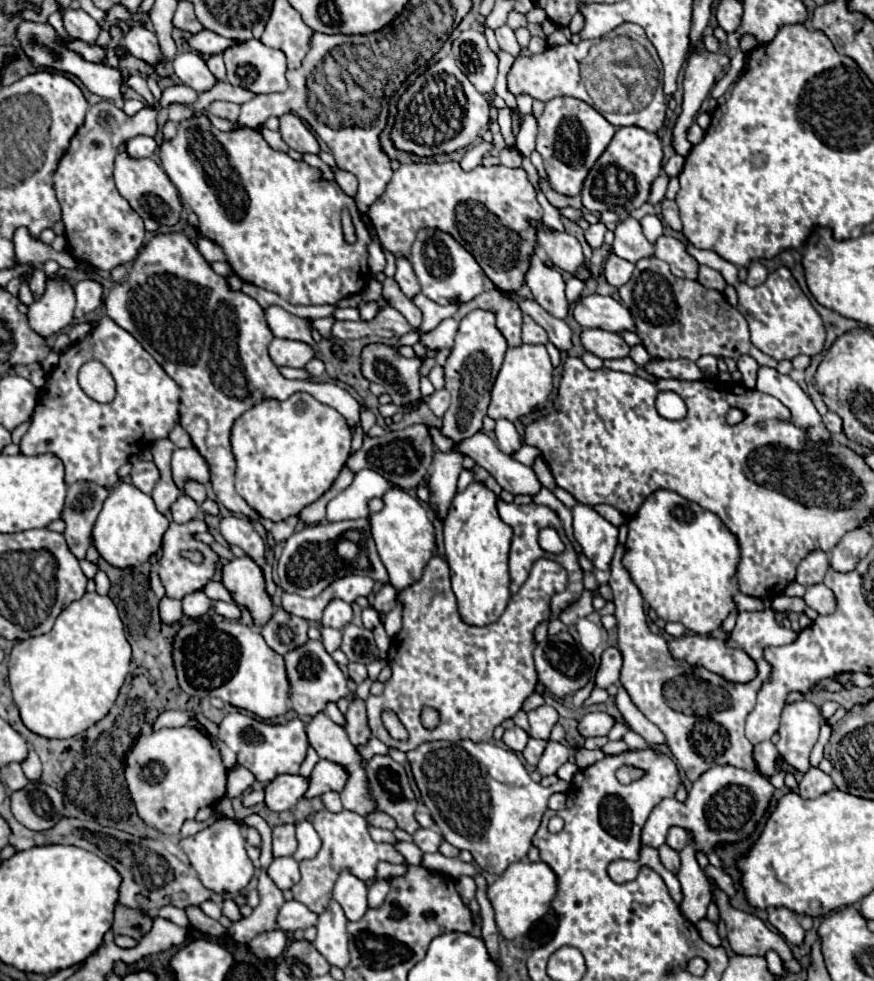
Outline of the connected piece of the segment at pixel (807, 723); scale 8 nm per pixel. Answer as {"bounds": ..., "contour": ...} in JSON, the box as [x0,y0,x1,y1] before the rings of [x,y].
{"bounds":[779,699,823,773],"contour":[[[807,699],[785,705],[779,727],[779,755],[801,773],[809,771],[809,753],[819,739],[823,715],[817,705]]]}

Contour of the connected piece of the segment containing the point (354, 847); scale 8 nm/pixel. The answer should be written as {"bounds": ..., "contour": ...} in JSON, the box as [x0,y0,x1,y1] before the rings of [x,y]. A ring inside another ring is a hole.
{"bounds":[291,809,405,913],"contour":[[[327,809],[315,813],[313,827],[319,833],[323,847],[317,853],[315,859],[301,861],[301,881],[291,889],[293,899],[307,905],[315,913],[323,913],[329,907],[333,885],[343,869],[347,869],[351,875],[361,879],[363,883],[375,879],[375,869],[379,861],[387,863],[405,863],[405,857],[389,843],[375,843],[367,831],[367,821],[361,815],[355,815],[353,811],[339,811],[331,813]]]}

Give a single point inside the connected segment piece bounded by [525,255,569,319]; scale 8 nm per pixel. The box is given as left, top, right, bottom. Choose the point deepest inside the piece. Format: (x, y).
(545, 283)

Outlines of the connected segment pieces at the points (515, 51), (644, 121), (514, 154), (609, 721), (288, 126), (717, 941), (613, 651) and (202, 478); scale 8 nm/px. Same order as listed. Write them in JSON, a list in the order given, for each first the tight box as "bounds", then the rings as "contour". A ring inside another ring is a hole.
[{"bounds":[495,25,521,57],"contour":[[[503,25],[503,27],[495,29],[495,37],[497,37],[497,43],[499,43],[499,47],[501,47],[503,51],[511,53],[513,57],[521,53],[521,47],[519,47],[519,43],[517,43],[517,39],[515,39],[515,35],[513,35],[513,29],[511,29],[511,27]]]},{"bounds":[603,83,667,133],"contour":[[[660,83],[655,91],[655,99],[649,103],[649,107],[645,107],[641,111],[635,111],[635,113],[627,113],[627,115],[621,115],[621,113],[603,113],[603,117],[611,125],[615,125],[615,127],[635,125],[635,127],[641,127],[645,131],[657,133],[663,127],[665,109],[667,109],[667,103],[665,103],[665,93],[662,83]]]},{"bounds":[499,147,521,167],"contour":[[[505,147],[505,149],[501,151],[499,159],[501,159],[501,163],[503,163],[505,167],[521,167],[521,155],[519,155],[517,149]]]},{"bounds":[579,713,615,737],"contour":[[[587,713],[581,721],[579,721],[579,733],[583,737],[597,737],[597,735],[607,735],[611,731],[611,727],[615,725],[615,717],[611,717],[609,713]]]},{"bounds":[279,113,321,155],"contour":[[[287,113],[287,115],[279,117],[279,121],[281,121],[279,131],[291,149],[295,149],[299,153],[319,155],[321,147],[319,147],[315,135],[305,127],[305,123],[295,113]]]},{"bounds":[697,919,721,945],"contour":[[[701,919],[701,921],[697,921],[697,929],[699,929],[699,933],[701,933],[701,937],[709,943],[709,945],[721,945],[721,937],[719,937],[719,933],[717,933],[717,925],[713,923],[713,921],[709,921],[709,919]]]},{"bounds":[595,647,623,689],"contour":[[[607,647],[601,655],[601,663],[599,663],[599,669],[595,673],[595,687],[607,689],[609,685],[617,683],[621,665],[623,665],[623,659],[619,655],[619,649],[617,647]]]},{"bounds":[171,449,209,493],"contour":[[[175,449],[171,459],[171,471],[173,481],[181,493],[185,493],[187,481],[197,481],[203,485],[209,481],[209,467],[197,449]]]}]

